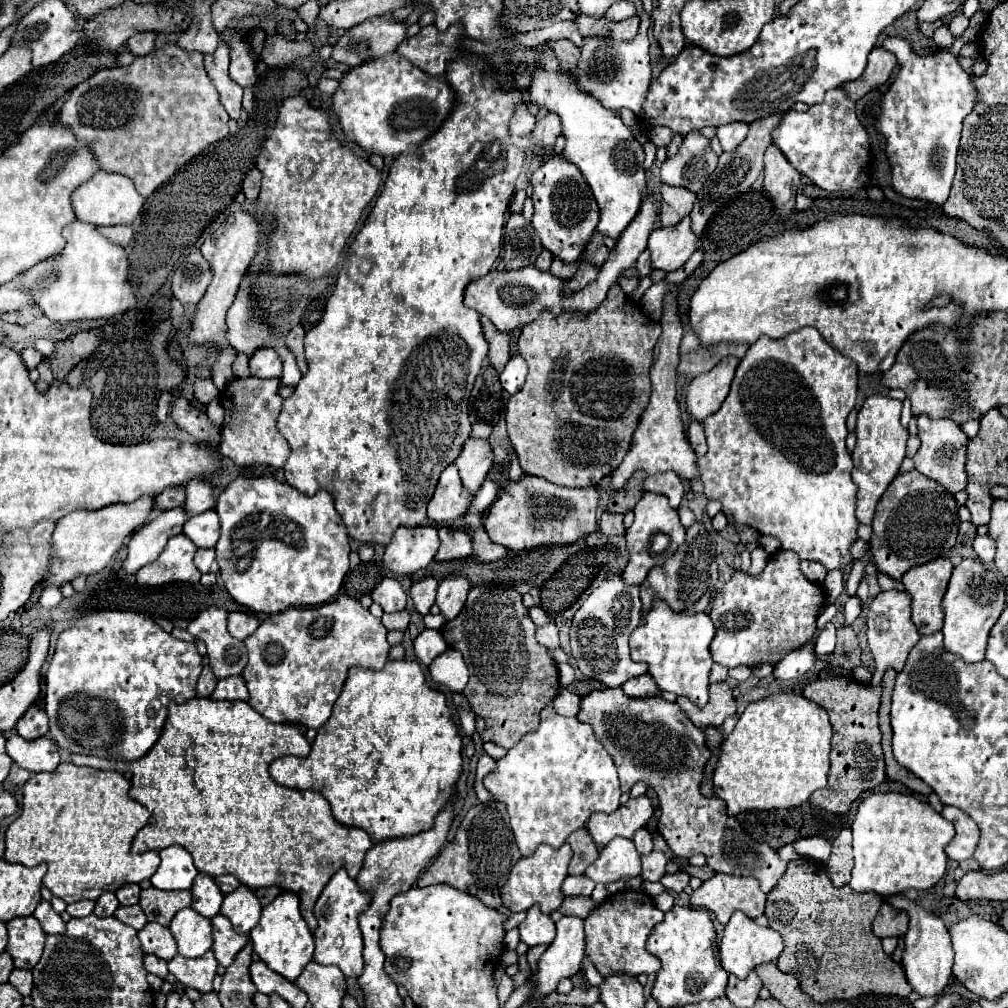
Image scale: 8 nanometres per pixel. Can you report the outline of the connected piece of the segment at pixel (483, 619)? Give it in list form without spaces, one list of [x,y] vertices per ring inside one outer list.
[[[506,584],[474,586],[468,592],[464,610],[442,626],[442,636],[450,648],[462,652],[470,670],[464,696],[472,710],[484,718],[484,742],[512,748],[524,734],[540,724],[540,710],[550,704],[558,690],[558,668],[548,650],[536,642],[536,624],[528,616],[522,594]]]

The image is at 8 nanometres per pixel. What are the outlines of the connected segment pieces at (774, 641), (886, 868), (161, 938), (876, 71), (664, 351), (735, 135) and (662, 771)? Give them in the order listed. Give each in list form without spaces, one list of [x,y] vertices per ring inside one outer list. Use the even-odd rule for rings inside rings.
[[[792,550],[774,552],[758,576],[748,576],[738,570],[712,600],[710,618],[716,626],[716,636],[710,646],[712,660],[728,668],[742,664],[756,668],[764,662],[778,664],[786,654],[810,640],[822,602],[822,588],[804,578],[800,558]]]
[[[870,794],[864,798],[858,806],[856,818],[852,822],[852,834],[854,834],[854,870],[850,886],[856,892],[876,892],[880,896],[890,896],[898,892],[906,892],[908,888],[916,890],[928,890],[932,888],[946,872],[946,844],[950,842],[954,834],[952,822],[942,818],[930,804],[920,802],[914,796],[908,794]]]
[[[146,924],[138,932],[138,938],[142,944],[142,952],[146,954],[156,954],[162,960],[172,960],[176,956],[176,940],[172,932],[160,924]]]
[[[874,48],[868,56],[868,66],[866,66],[864,74],[856,82],[848,82],[842,88],[848,98],[860,100],[870,90],[886,84],[888,78],[892,76],[894,68],[896,68],[896,56],[886,52],[884,48]]]
[[[680,286],[672,294],[668,294],[664,300],[664,316],[660,320],[662,334],[656,342],[654,364],[650,370],[650,378],[652,378],[650,402],[640,418],[640,424],[636,428],[636,434],[632,438],[632,446],[630,446],[624,462],[612,472],[614,490],[620,490],[626,484],[626,480],[632,476],[632,472],[636,472],[636,470],[646,470],[650,476],[658,474],[658,472],[672,470],[680,478],[690,480],[690,482],[700,478],[700,470],[698,470],[698,462],[696,462],[698,456],[692,450],[690,442],[686,440],[684,426],[680,420],[680,408],[676,402],[676,368],[680,362],[678,348],[680,348],[680,340],[682,340],[682,324],[680,324],[680,316],[678,316],[678,308],[676,308],[678,290],[680,290]]]
[[[732,122],[718,128],[718,140],[722,144],[724,152],[732,152],[748,134],[748,124],[744,122]]]
[[[606,688],[582,698],[578,718],[594,726],[596,736],[614,758],[622,792],[630,792],[642,780],[658,794],[661,810],[658,832],[676,856],[690,858],[704,854],[714,872],[752,876],[766,894],[778,884],[788,866],[780,860],[778,852],[766,842],[752,840],[738,820],[726,814],[724,800],[700,794],[702,768],[710,758],[710,750],[706,748],[704,732],[690,722],[678,704],[666,702],[660,696],[646,700],[628,698],[620,688]]]

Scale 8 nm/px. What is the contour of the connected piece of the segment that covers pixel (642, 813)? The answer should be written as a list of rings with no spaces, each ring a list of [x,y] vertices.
[[[638,796],[638,798],[630,798],[624,806],[620,806],[612,814],[606,814],[606,812],[592,814],[586,826],[592,834],[592,840],[598,846],[604,846],[614,836],[632,838],[634,832],[640,830],[650,820],[652,814],[654,814],[654,806],[650,798]]]

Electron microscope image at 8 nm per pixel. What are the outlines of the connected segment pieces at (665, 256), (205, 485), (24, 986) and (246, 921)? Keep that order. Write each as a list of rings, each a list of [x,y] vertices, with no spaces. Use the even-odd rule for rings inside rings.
[[[682,218],[678,224],[658,228],[650,234],[648,248],[652,254],[652,268],[664,272],[678,270],[698,250],[696,234],[690,228],[690,218]]]
[[[190,480],[188,482],[188,494],[184,508],[188,510],[188,516],[196,516],[200,512],[206,512],[214,508],[214,486],[206,480]]]
[[[14,968],[12,974],[10,974],[10,984],[12,984],[22,996],[30,996],[30,990],[32,990],[32,972],[30,972],[30,970]]]
[[[240,886],[238,890],[224,896],[220,914],[228,916],[232,920],[232,926],[240,934],[248,934],[260,920],[260,902],[248,886]]]

